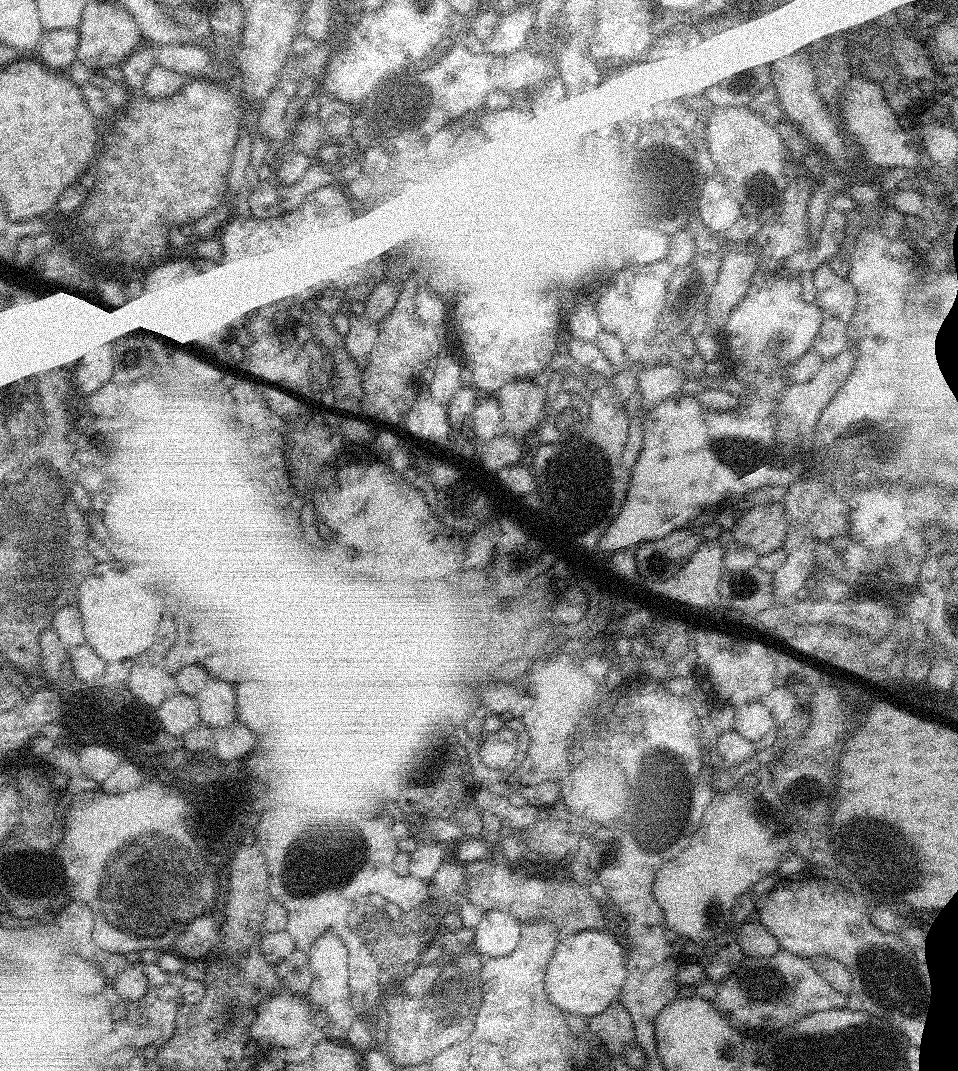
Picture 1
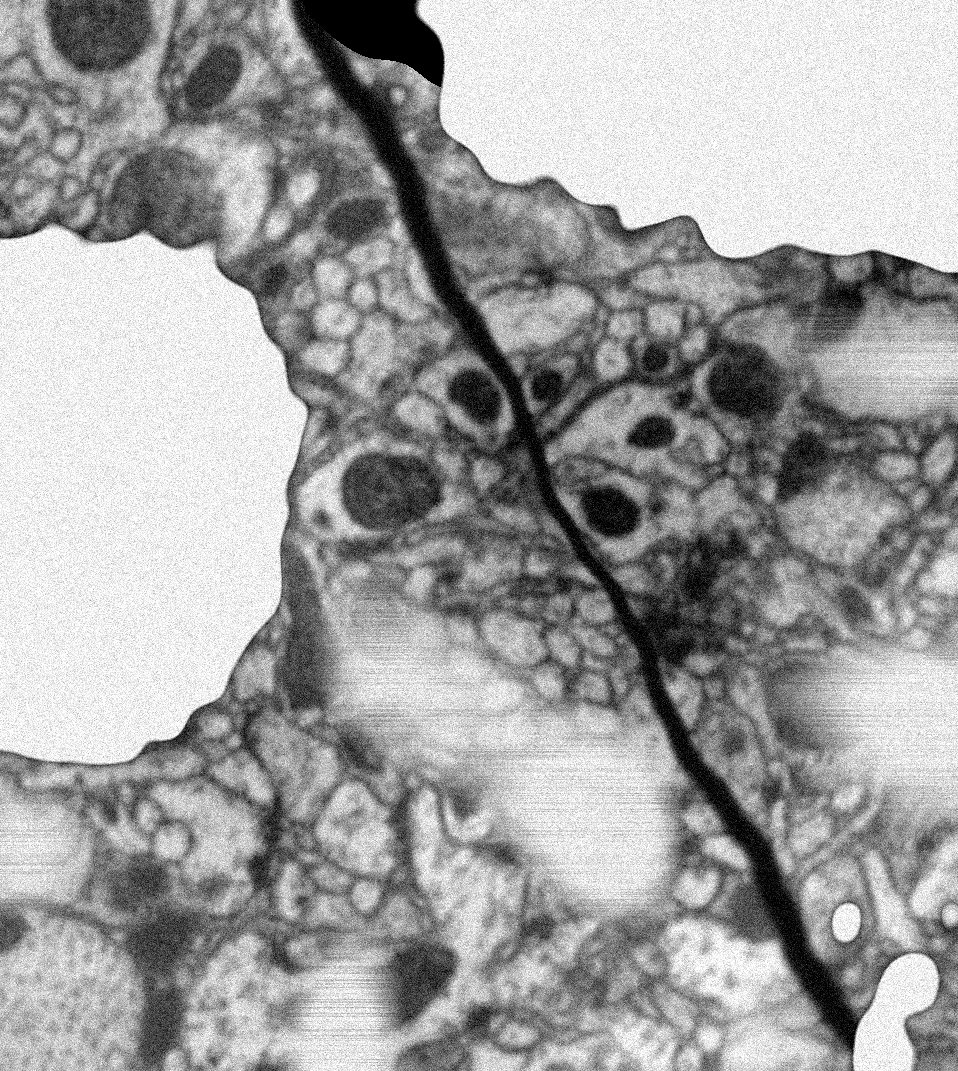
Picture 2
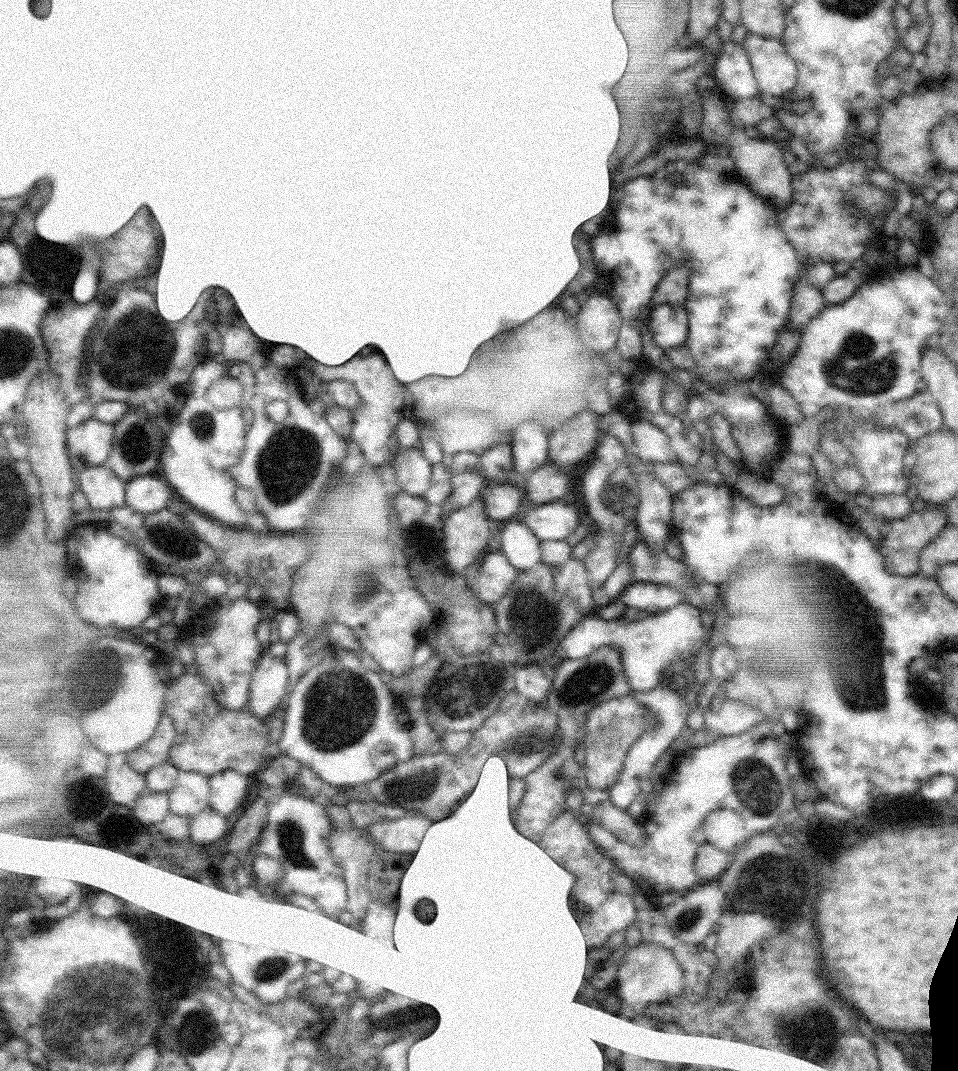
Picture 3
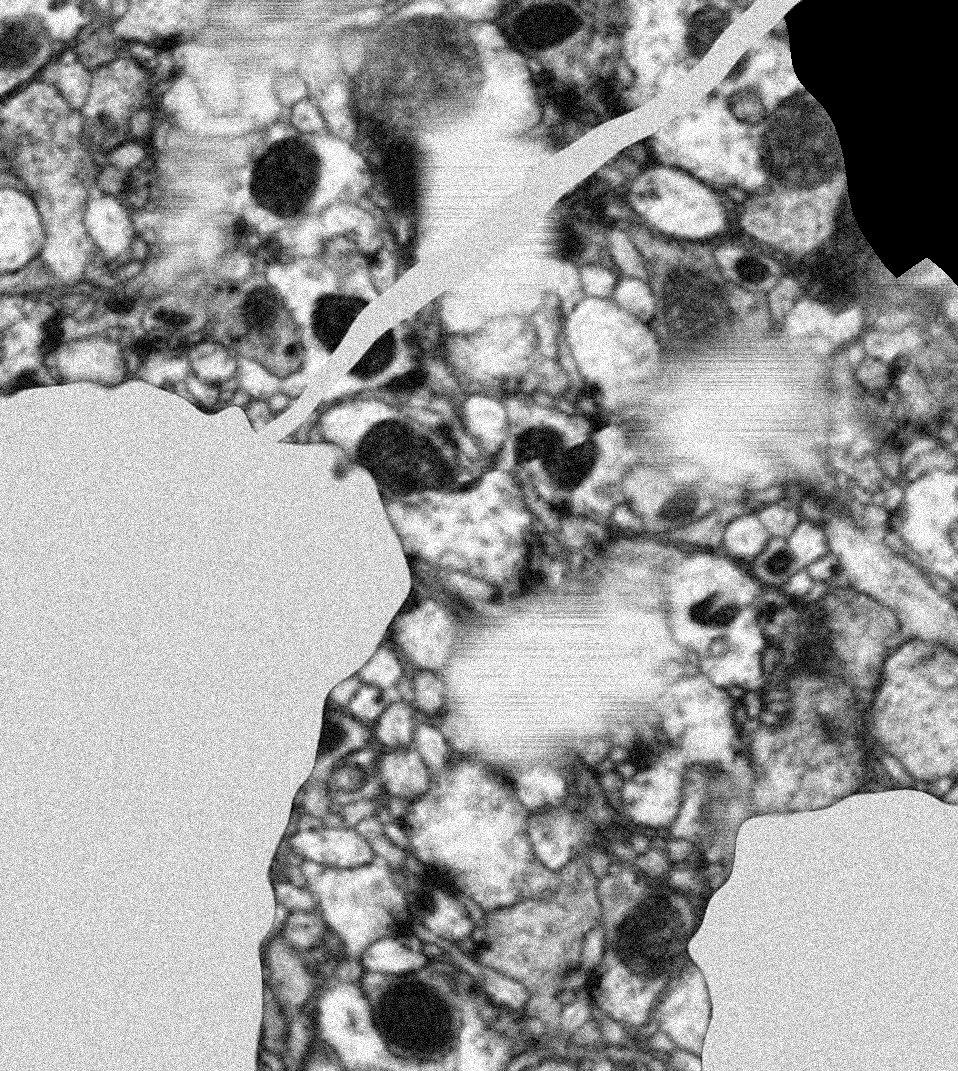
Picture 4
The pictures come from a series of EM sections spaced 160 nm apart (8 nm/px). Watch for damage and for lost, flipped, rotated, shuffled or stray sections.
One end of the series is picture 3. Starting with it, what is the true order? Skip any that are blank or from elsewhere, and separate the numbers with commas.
3, 2, 4, 1

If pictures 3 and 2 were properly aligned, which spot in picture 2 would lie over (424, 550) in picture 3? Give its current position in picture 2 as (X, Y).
(522, 605)

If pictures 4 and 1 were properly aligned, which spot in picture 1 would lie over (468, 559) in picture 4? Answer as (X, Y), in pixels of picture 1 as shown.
(386, 502)

